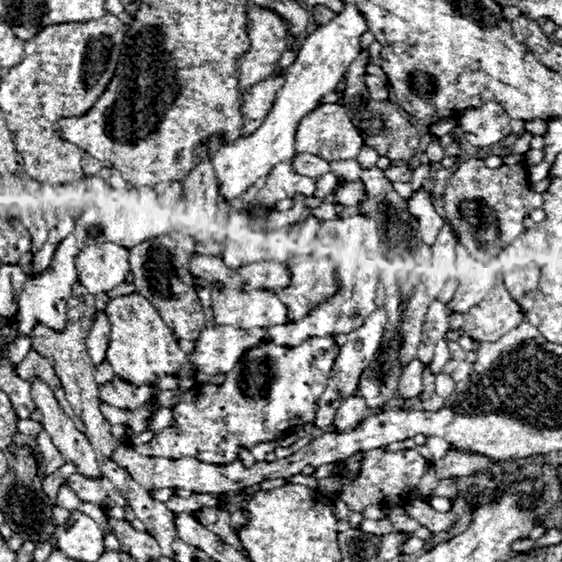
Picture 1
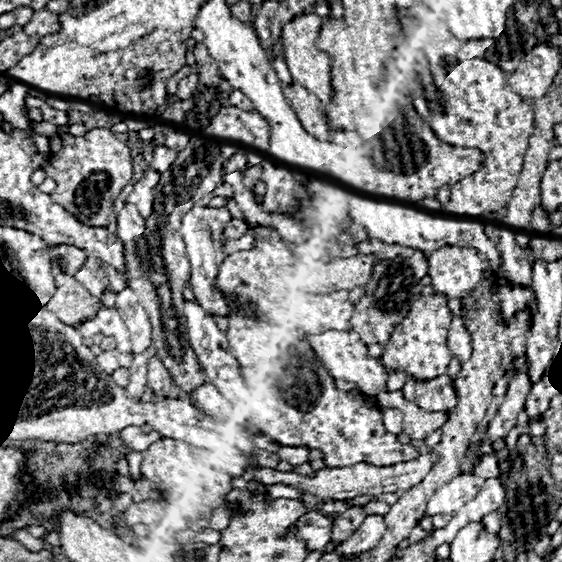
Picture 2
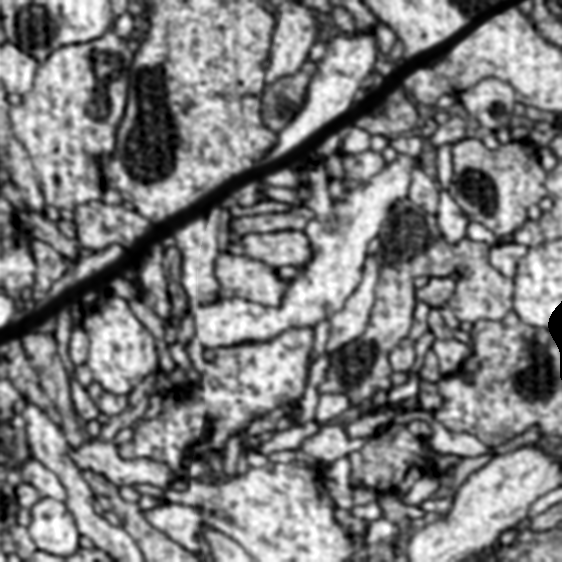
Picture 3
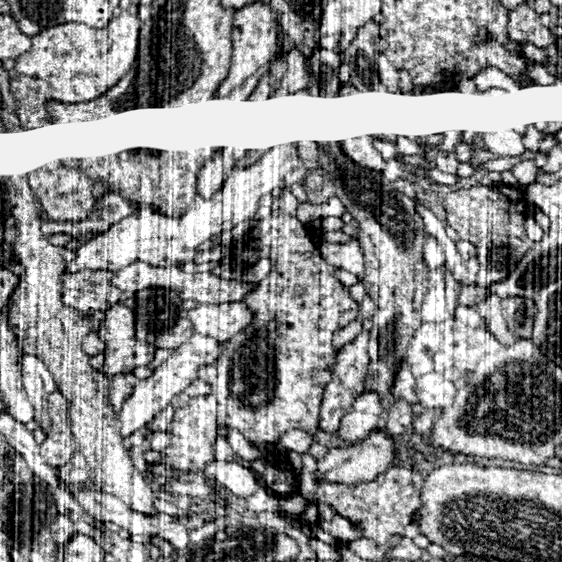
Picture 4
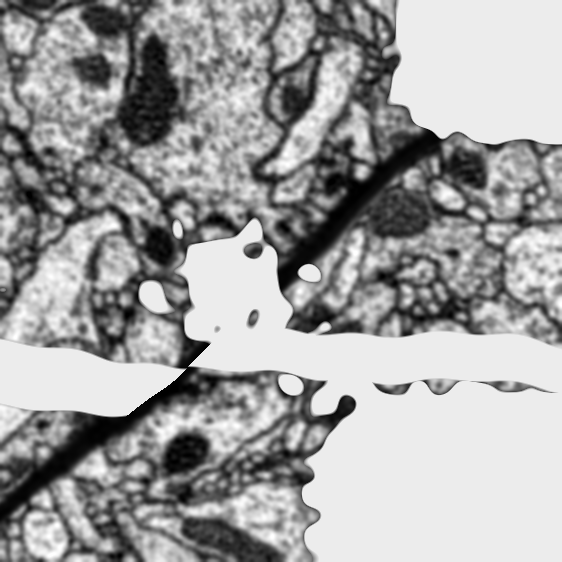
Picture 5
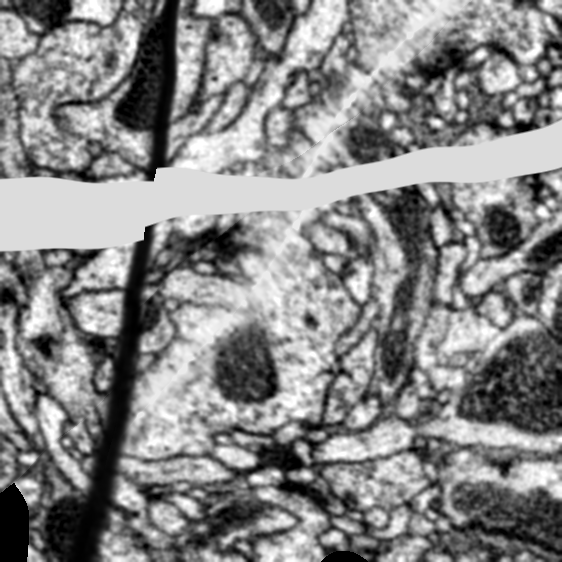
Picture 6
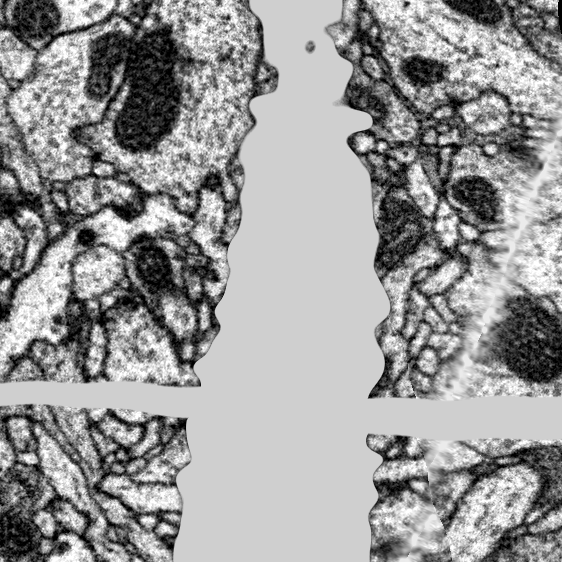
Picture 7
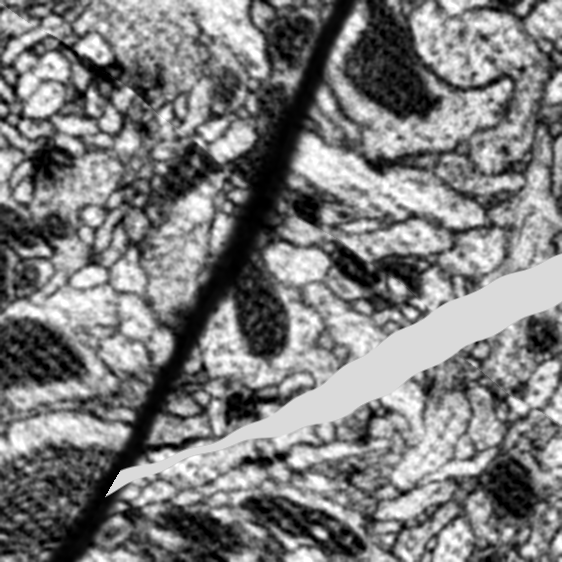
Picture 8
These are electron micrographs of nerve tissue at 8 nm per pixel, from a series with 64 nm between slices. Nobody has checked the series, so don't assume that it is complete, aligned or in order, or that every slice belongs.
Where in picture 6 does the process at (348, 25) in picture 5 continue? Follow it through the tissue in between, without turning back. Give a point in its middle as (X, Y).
(299, 4)

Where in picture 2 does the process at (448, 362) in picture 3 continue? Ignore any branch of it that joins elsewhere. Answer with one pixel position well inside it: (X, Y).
(110, 360)

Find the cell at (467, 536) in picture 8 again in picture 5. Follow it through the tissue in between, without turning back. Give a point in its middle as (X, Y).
(45, 537)

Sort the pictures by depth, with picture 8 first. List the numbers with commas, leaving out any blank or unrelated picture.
8, 4, 6, 2, 1, 7, 3, 5

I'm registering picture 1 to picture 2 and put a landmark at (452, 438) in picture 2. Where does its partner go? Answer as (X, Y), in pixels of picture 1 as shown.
(105, 435)

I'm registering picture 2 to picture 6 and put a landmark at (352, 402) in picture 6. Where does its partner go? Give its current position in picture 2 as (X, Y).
(215, 378)

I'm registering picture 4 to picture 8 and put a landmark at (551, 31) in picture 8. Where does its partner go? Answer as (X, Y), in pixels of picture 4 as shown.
(2, 48)

